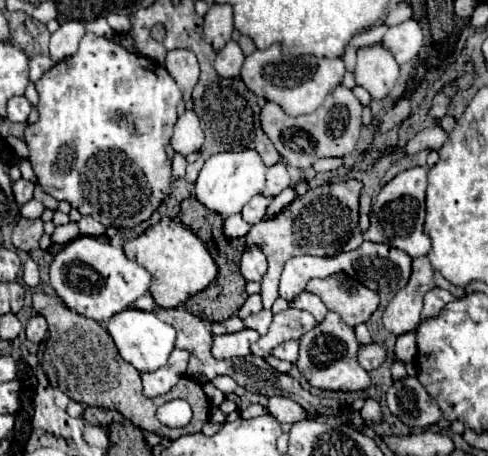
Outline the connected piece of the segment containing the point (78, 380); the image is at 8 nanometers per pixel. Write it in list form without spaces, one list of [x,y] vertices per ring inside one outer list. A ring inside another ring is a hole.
[[[43,292],[33,294],[33,308],[37,314],[45,316],[45,320],[49,324],[49,340],[46,343],[41,366],[44,368],[47,365],[47,368],[55,368],[58,376],[58,388],[69,398],[73,398],[75,402],[81,402],[85,406],[101,406],[101,408],[119,410],[125,418],[129,418],[141,430],[155,432],[167,440],[177,440],[185,434],[201,432],[203,424],[209,418],[209,408],[211,408],[209,398],[205,396],[201,384],[197,384],[191,378],[181,378],[167,394],[157,396],[157,398],[147,398],[141,388],[139,372],[119,356],[115,342],[111,340],[109,332],[99,322],[69,310],[63,304],[63,300],[59,300],[57,296],[47,296]],[[175,398],[187,400],[193,408],[193,420],[187,424],[187,428],[173,430],[173,428],[163,426],[155,418],[157,408],[161,404],[165,404],[167,400],[175,400]]]

